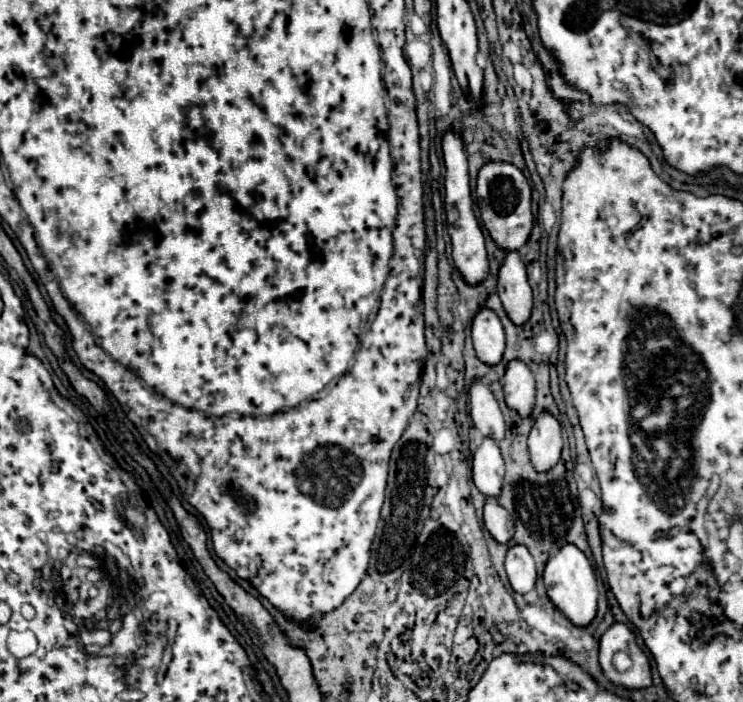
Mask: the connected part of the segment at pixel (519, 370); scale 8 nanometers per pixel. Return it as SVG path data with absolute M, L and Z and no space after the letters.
M513 359L507 363L503 375L503 391L511 409L515 409L519 415L531 413L535 403L535 377L523 361Z

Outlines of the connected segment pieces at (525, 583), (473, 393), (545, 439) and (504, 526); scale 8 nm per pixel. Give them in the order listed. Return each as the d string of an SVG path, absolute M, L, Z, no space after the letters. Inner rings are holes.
M511 545L505 557L505 569L509 575L509 583L519 593L529 593L535 587L537 571L535 559L525 545Z
M475 379L469 389L469 401L471 401L471 419L473 425L485 435L495 441L501 441L505 435L505 423L503 413L499 409L499 403L487 383L481 379Z
M541 411L529 433L529 453L537 471L549 471L549 467L559 461L561 447L563 439L559 421L549 411Z
M489 497L485 501L485 509L483 509L483 517L485 517L485 527L487 531L499 541L499 543L507 543L513 535L513 517L509 515L509 511L505 511L505 507L501 507L493 497Z

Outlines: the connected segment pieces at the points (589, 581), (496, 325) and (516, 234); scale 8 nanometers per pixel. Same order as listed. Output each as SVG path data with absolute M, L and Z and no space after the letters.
M565 543L545 565L543 571L543 581L545 581L545 589L549 599L557 605L559 611L563 611L571 623L583 627L589 625L597 613L597 579L595 579L595 571L589 563L589 559L585 557L585 553L573 545L573 543Z
M487 307L479 309L473 317L471 333L477 357L487 365L497 365L505 349L505 335L499 317Z
M489 161L479 169L477 181L477 203L481 221L487 227L493 241L505 251L517 251L527 243L533 227L531 213L531 187L519 167L505 161Z

